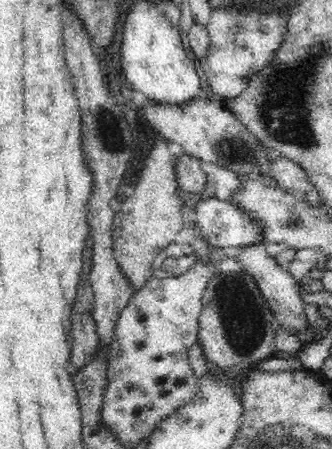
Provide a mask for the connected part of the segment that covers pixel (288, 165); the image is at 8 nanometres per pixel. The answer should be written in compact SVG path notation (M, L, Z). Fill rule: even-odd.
M268 157L268 160L270 160L269 173L279 183L280 188L295 193L300 191L303 195L314 194L313 183L297 163L286 157L280 160Z

